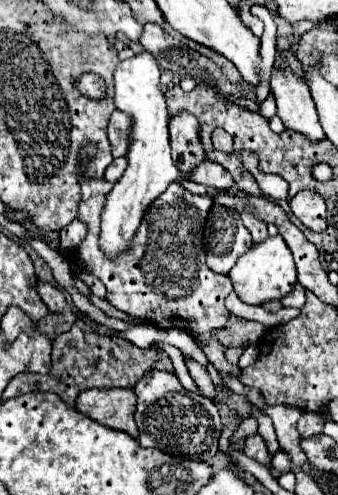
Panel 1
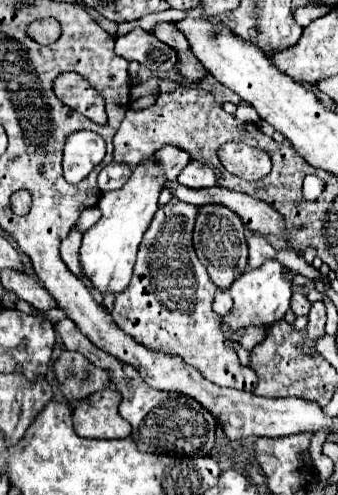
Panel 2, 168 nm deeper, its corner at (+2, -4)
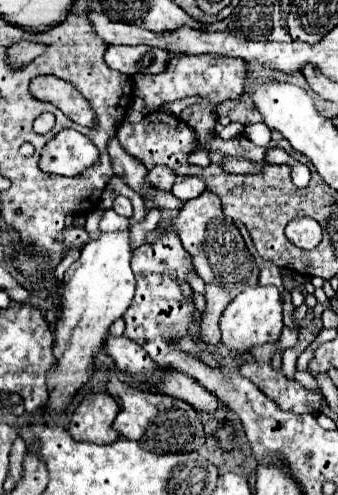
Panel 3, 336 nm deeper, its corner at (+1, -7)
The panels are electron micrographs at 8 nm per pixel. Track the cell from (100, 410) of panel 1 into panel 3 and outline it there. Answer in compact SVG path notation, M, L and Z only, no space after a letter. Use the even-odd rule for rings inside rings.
M106 392L86 394L72 416L68 432L74 440L80 442L110 444L120 438L112 428L118 410L120 408L110 394Z

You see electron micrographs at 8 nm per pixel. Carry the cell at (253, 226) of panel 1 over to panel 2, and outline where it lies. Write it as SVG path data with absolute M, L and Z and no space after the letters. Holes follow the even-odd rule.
M253 231L247 235L247 245L249 245L249 267L257 267L261 265L261 261L275 257L275 249L271 247L271 243L265 237L255 235Z

